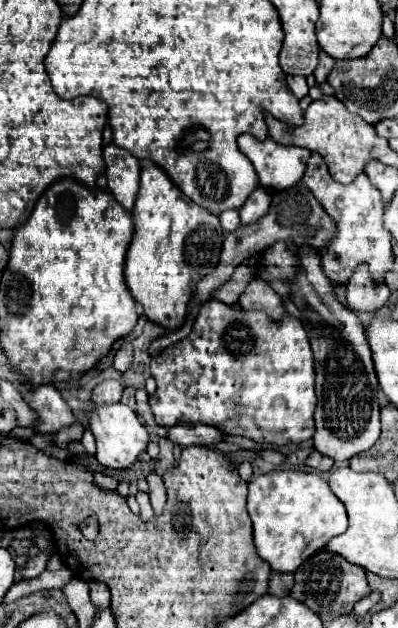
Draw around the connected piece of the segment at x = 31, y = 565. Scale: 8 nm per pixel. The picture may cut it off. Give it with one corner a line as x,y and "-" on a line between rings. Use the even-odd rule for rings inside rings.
38,552
34,558
30,558
28,564
24,566
24,578
36,578
38,574
42,574
46,570
48,558
50,556
46,552

